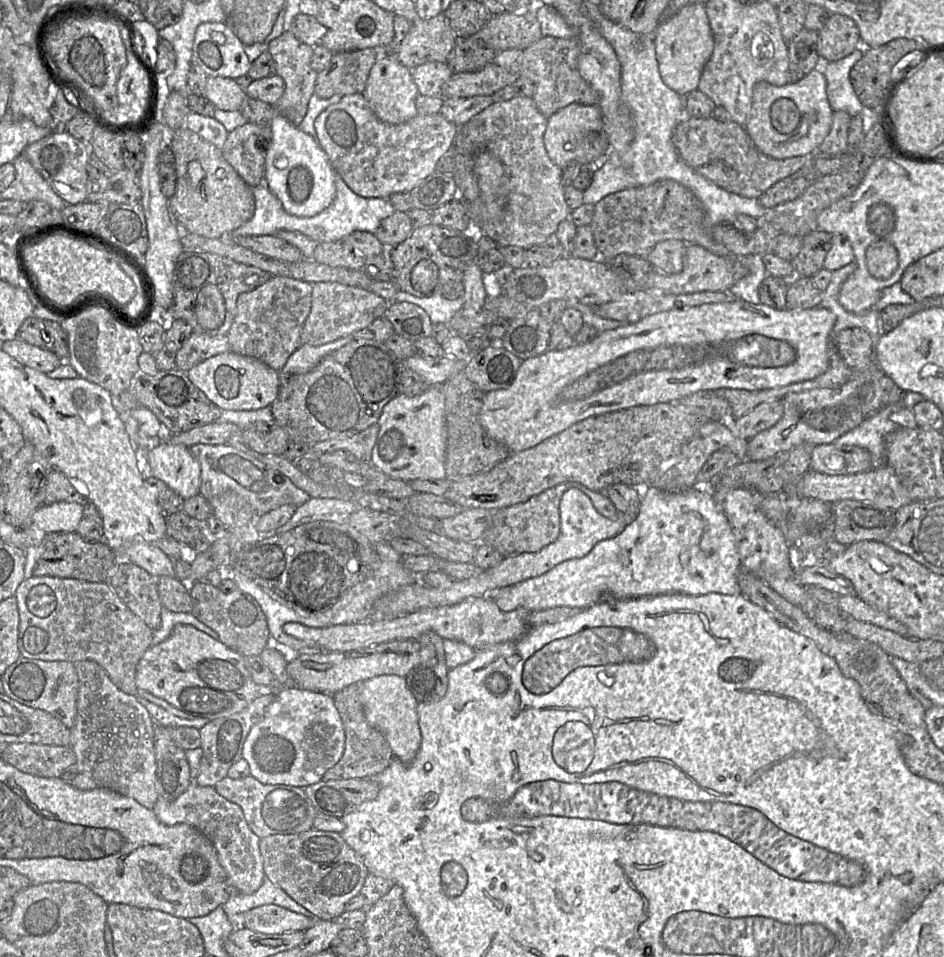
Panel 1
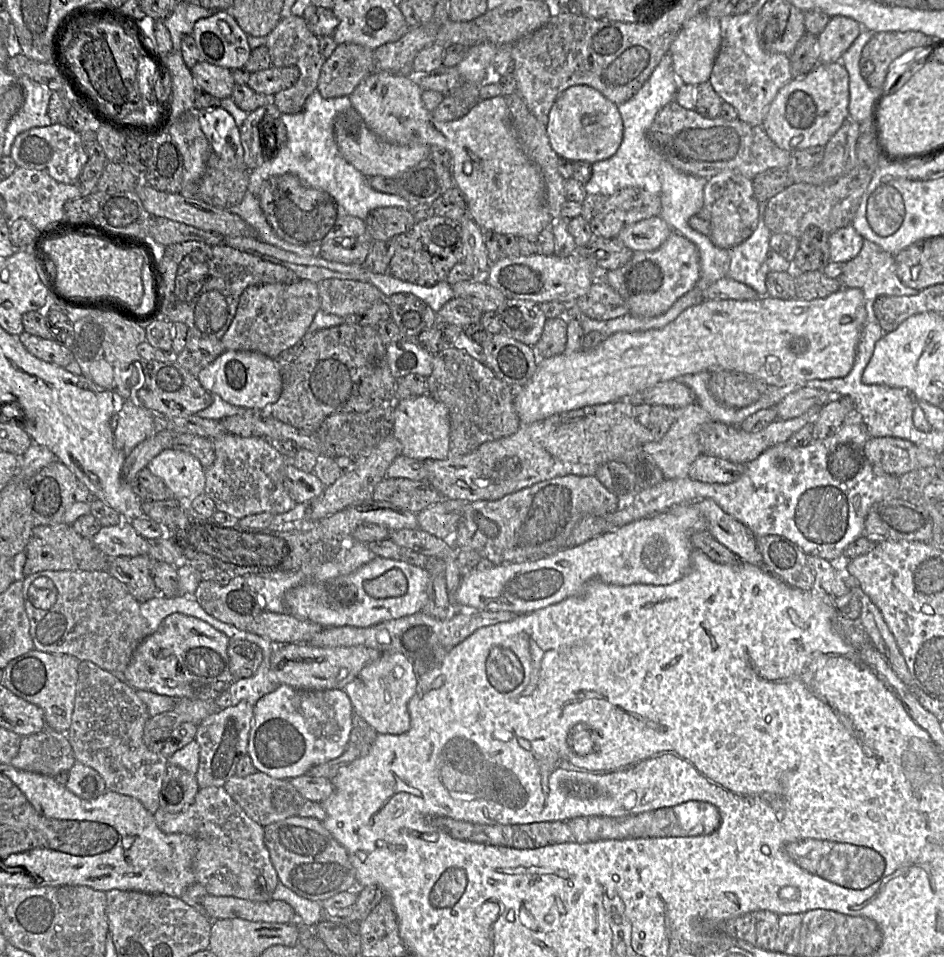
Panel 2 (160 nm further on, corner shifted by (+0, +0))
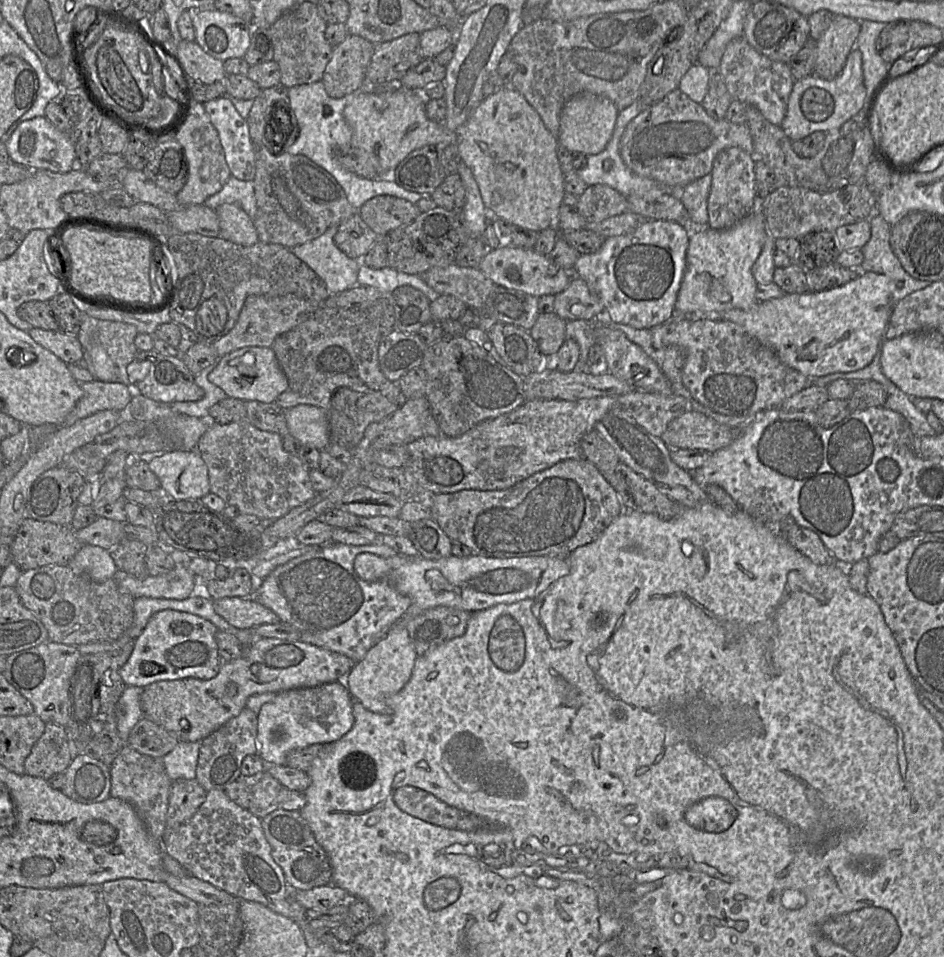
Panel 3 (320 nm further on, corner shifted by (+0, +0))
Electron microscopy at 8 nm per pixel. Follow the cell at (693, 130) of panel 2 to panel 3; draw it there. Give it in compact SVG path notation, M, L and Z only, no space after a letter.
M677 88L659 102L644 107L628 123L620 139L619 150L622 160L633 172L671 189L682 189L709 174L717 154L729 147L738 147L754 155L748 126L734 124L727 119L713 119L701 103L691 100Z

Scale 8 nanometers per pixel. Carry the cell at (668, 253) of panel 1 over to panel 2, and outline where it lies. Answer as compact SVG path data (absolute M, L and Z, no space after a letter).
M660 216L624 227L616 237L632 251L653 251L669 237L673 229Z

